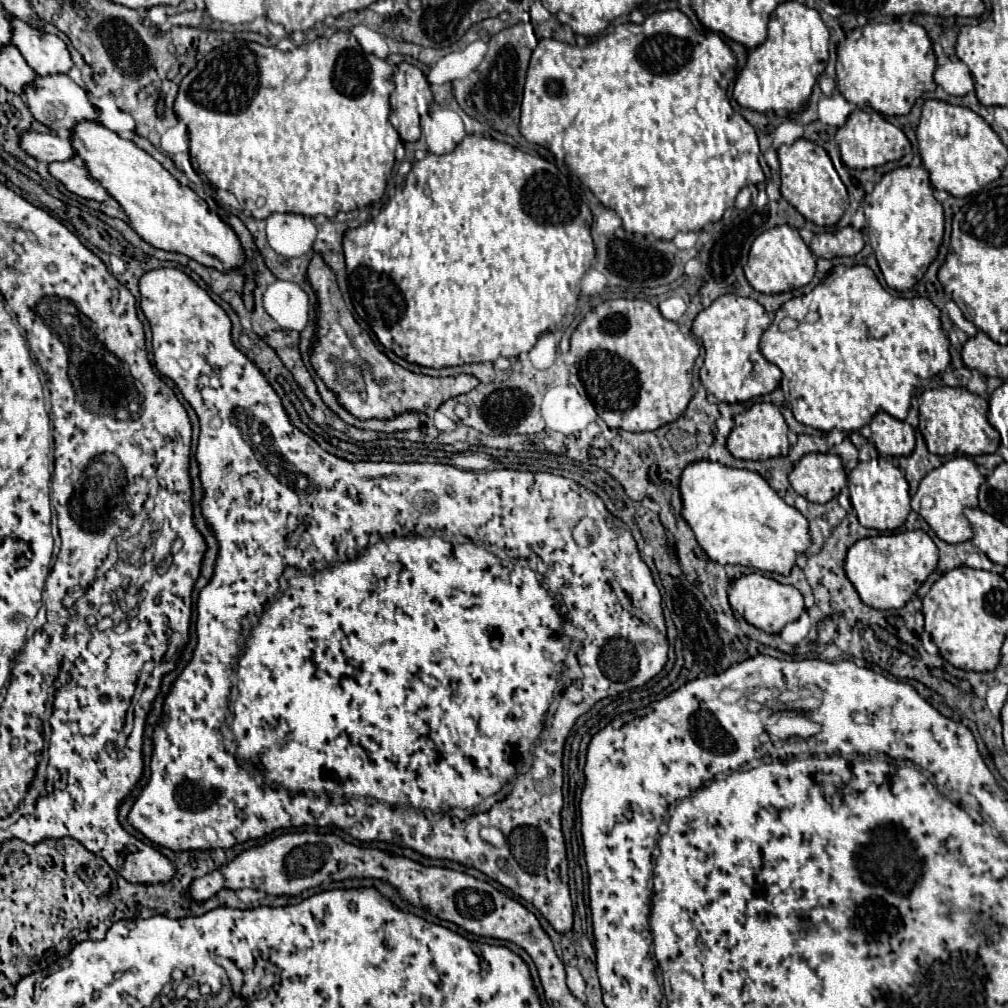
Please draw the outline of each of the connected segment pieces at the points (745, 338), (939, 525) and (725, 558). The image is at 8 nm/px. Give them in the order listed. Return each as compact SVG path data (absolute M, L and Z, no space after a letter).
M723 295L703 309L693 321L693 333L705 347L701 383L707 393L725 403L741 403L771 393L781 381L781 369L759 351L759 339L771 325L767 311L755 301L739 295Z
M953 457L923 477L923 481L919 483L919 489L911 501L911 507L915 513L919 513L929 523L929 527L945 543L969 541L973 537L973 531L971 531L967 517L963 515L963 509L977 507L977 491L983 481L985 481L985 477L981 475L981 471L973 463L973 459Z
M693 461L681 473L681 515L709 559L787 575L797 553L809 547L807 519L787 505L755 471L735 469L719 461Z

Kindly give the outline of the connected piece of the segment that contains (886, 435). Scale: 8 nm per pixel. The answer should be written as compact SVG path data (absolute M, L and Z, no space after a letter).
M879 411L871 421L873 445L883 457L909 455L915 447L915 431L907 421L899 421L885 411Z

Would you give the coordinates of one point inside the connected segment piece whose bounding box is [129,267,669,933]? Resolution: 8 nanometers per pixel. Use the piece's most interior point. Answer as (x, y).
(416, 673)

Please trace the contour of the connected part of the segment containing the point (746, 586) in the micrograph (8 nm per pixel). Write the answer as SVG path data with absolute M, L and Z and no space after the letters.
M749 573L739 577L729 589L729 603L737 613L745 617L747 623L765 633L781 633L787 623L799 619L799 615L805 611L803 595L799 593L799 589L795 589L793 585L777 583L775 579L769 579L761 573Z

